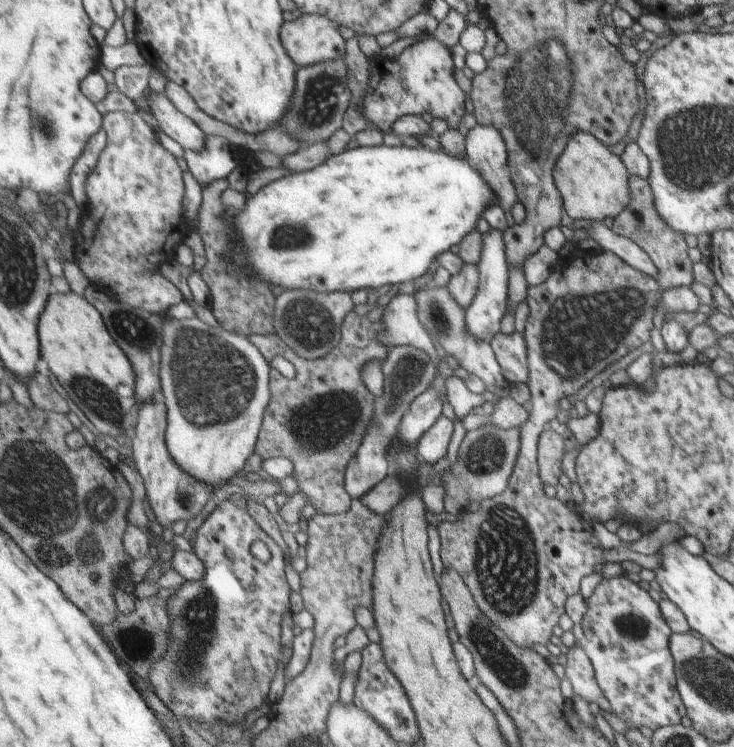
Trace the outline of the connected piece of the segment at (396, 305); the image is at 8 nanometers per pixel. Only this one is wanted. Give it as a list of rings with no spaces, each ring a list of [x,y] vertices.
[[[412,294],[392,297],[384,306],[380,317],[383,330],[376,336],[376,340],[385,349],[409,345],[427,353],[437,372],[440,367],[439,356],[432,340],[418,321],[415,309]]]

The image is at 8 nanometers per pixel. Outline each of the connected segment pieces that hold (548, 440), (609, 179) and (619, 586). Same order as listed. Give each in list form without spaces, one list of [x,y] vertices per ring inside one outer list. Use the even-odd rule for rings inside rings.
[[[545,428],[538,436],[536,463],[538,477],[544,485],[555,487],[559,482],[561,459],[564,455],[563,443],[561,435],[549,428]]]
[[[579,131],[572,134],[566,140],[562,153],[552,166],[552,178],[562,198],[563,213],[575,220],[601,221],[606,216],[612,218],[621,212],[621,209],[628,203],[629,192],[627,192],[627,169],[622,160],[613,156],[603,144],[599,144],[588,131]]]
[[[624,574],[601,579],[587,599],[586,611],[579,623],[583,636],[576,641],[575,648],[585,652],[592,666],[594,679],[608,700],[610,709],[621,721],[630,724],[634,730],[645,726],[655,730],[669,725],[679,725],[686,714],[681,696],[675,692],[674,660],[669,654],[669,627],[665,624],[657,604],[647,596],[639,584],[629,581]]]

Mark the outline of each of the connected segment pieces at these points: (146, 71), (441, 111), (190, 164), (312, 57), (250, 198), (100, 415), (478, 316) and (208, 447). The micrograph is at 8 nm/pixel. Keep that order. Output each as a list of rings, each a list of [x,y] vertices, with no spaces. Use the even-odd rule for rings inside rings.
[[[149,64],[122,66],[112,72],[115,89],[133,103],[140,96],[145,96],[146,90],[150,86],[150,76],[155,72],[155,68]]]
[[[431,35],[419,38],[415,43],[409,44],[402,50],[397,58],[375,56],[369,60],[370,76],[366,90],[362,113],[367,117],[379,131],[390,130],[392,122],[405,115],[420,115],[423,112],[430,114],[433,119],[441,119],[449,124],[449,128],[456,129],[457,124],[465,112],[465,96],[459,90],[459,86],[453,80],[453,64],[451,56],[445,50],[443,43],[437,42]]]
[[[205,135],[203,150],[183,149],[184,166],[192,172],[195,180],[202,186],[219,179],[226,179],[227,174],[236,166],[235,153],[231,143],[224,136]]]
[[[301,14],[296,19],[288,18],[283,22],[283,34],[279,34],[279,38],[283,38],[283,50],[287,50],[291,58],[295,58],[295,66],[314,65],[324,60],[337,58],[339,55],[344,56],[345,40],[339,35],[337,26],[323,15]]]
[[[384,144],[374,147],[357,147],[331,155],[313,168],[289,173],[262,186],[253,195],[247,194],[243,209],[230,220],[230,228],[233,229],[232,236],[235,240],[227,245],[226,261],[232,270],[239,266],[243,270],[243,276],[248,279],[263,281],[269,286],[281,286],[283,290],[287,290],[287,292],[280,292],[280,294],[293,294],[297,289],[316,293],[343,291],[351,294],[353,290],[363,288],[372,292],[380,286],[387,287],[421,276],[429,268],[429,264],[435,256],[443,251],[447,252],[449,246],[458,244],[469,234],[489,201],[498,204],[491,189],[483,182],[479,173],[465,157],[449,156],[441,148],[434,152],[427,147],[406,147],[404,144],[399,147],[389,147]]]
[[[71,290],[67,293],[49,294],[45,310],[39,318],[39,358],[46,362],[48,370],[57,383],[64,389],[69,399],[77,406],[96,430],[105,435],[111,443],[117,436],[124,436],[129,428],[138,425],[136,376],[134,366],[126,352],[118,345],[110,333],[106,320],[99,309],[86,297]]]
[[[489,227],[486,233],[481,234],[480,253],[475,265],[478,270],[477,290],[472,301],[465,308],[464,318],[468,333],[489,343],[500,331],[500,322],[506,310],[507,267],[502,231]]]
[[[166,315],[162,348],[162,392],[168,412],[166,443],[175,462],[208,487],[225,486],[253,454],[261,432],[262,414],[270,398],[271,368],[249,338],[222,327],[209,326],[197,317],[175,319]]]

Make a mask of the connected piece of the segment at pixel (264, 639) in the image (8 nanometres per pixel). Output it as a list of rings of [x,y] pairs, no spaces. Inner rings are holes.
[[[228,500],[221,502],[214,511],[206,518],[206,520],[198,528],[196,534],[196,541],[194,542],[193,550],[195,554],[199,555],[204,565],[206,566],[206,574],[203,579],[199,581],[185,581],[177,590],[177,592],[170,597],[167,603],[168,614],[171,617],[170,635],[168,636],[168,647],[165,654],[157,659],[157,662],[150,668],[149,678],[155,686],[155,692],[159,694],[159,698],[169,706],[169,710],[173,710],[179,716],[185,716],[185,720],[198,722],[205,727],[212,727],[217,722],[225,725],[239,725],[243,723],[243,718],[261,706],[261,702],[265,700],[267,692],[269,692],[269,682],[277,670],[277,662],[281,660],[281,644],[279,644],[279,624],[281,619],[289,612],[289,586],[285,582],[283,576],[283,560],[281,560],[281,552],[277,545],[266,536],[255,524],[255,522],[247,516],[245,508],[234,506]],[[255,540],[260,540],[268,547],[270,552],[269,562],[263,563],[258,561],[251,555],[249,546]]]

